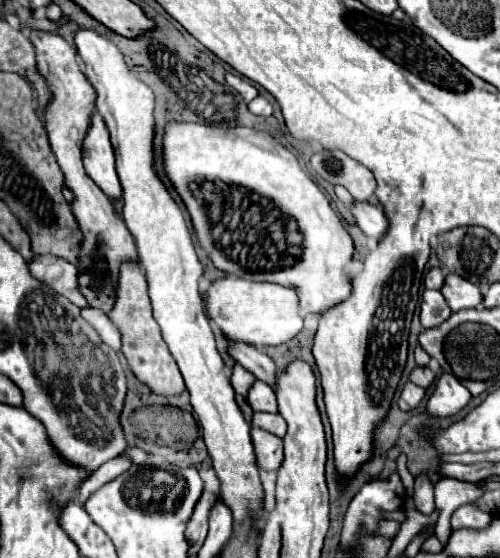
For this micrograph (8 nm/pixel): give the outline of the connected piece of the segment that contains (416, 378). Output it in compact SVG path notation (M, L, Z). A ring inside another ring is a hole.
M415 367L409 375L409 381L417 383L423 389L427 389L433 383L433 379L435 379L435 373L429 367Z

